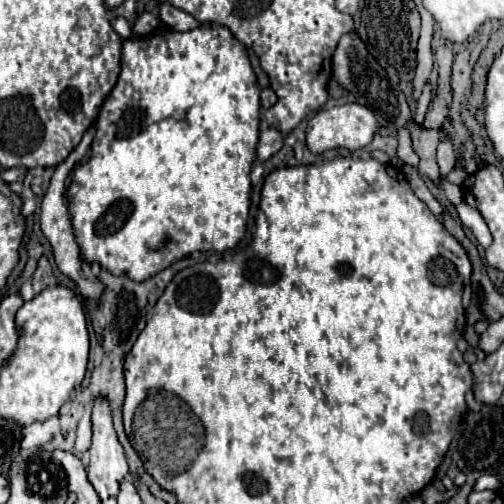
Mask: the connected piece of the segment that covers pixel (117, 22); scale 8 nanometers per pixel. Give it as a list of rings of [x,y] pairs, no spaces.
[[[118,16],[118,18],[112,20],[112,28],[118,32],[118,36],[120,36],[122,40],[128,40],[132,35],[130,25],[122,16]]]

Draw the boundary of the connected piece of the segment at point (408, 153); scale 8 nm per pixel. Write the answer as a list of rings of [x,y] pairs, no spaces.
[[[400,128],[400,130],[398,130],[398,140],[400,140],[400,146],[398,146],[398,158],[400,158],[404,164],[416,166],[416,164],[418,164],[418,156],[416,156],[416,152],[412,150],[410,134],[408,134],[406,128]]]

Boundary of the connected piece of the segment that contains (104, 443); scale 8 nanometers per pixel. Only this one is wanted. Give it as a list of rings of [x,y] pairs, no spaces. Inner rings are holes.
[[[96,398],[94,400],[94,408],[92,408],[92,424],[94,424],[94,436],[92,436],[92,446],[88,450],[90,454],[90,464],[88,464],[88,480],[94,486],[96,494],[100,496],[100,500],[106,500],[110,496],[118,494],[120,488],[120,480],[128,474],[128,462],[124,456],[124,450],[118,442],[118,436],[114,432],[112,426],[112,414],[110,414],[110,406],[106,398]]]

